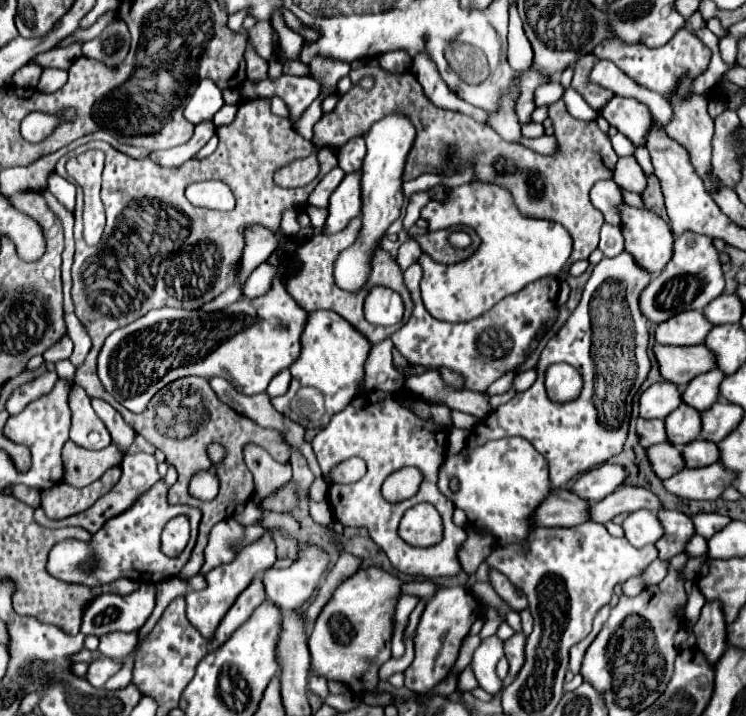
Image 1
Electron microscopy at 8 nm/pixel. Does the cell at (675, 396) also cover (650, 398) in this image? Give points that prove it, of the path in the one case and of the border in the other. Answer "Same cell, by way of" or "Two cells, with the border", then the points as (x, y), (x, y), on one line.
Same cell, by way of (662, 396)

